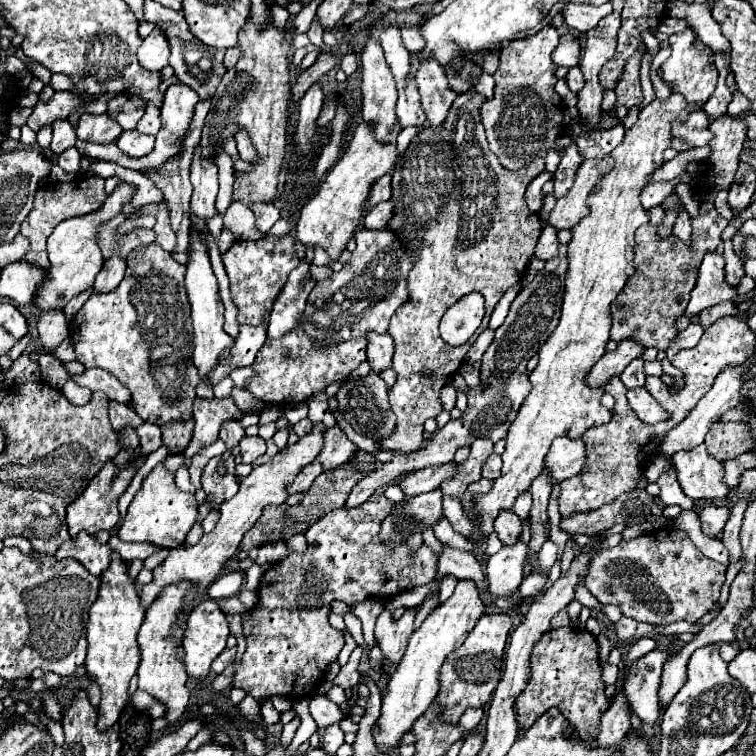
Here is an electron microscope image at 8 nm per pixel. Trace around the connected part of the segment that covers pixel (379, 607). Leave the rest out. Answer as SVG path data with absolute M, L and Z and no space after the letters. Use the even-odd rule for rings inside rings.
M369 599L351 606L352 612L361 619L363 636L369 650L371 650L376 645L374 628L377 617L384 611L384 609L384 601L376 601L374 599Z

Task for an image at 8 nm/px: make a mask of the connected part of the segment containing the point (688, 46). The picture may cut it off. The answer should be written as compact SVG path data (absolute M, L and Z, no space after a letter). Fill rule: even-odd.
M687 27L681 33L671 35L669 37L671 57L663 63L661 71L663 71L663 79L673 85L673 91L685 95L685 99L689 103L705 103L711 97L711 93L715 91L715 83L717 83L719 73L715 69L713 57L707 55L707 51L699 51L695 47L695 39L697 39L697 33L691 27Z

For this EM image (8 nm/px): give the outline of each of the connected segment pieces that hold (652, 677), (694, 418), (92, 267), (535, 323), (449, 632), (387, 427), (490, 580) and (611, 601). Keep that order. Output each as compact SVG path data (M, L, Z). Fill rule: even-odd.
M655 649L643 655L635 667L631 667L631 675L623 679L623 689L627 691L629 705L633 711L645 721L645 723L655 723L659 717L659 679L661 679L661 669L667 657L671 655L669 649Z
M743 363L743 365L737 365L737 367L725 367L725 369L719 373L719 377L715 379L713 387L711 387L711 389L699 399L699 403L693 407L693 411L691 411L677 427L673 427L671 431L667 431L667 435L665 435L665 439L663 439L661 447L659 447L659 455L665 457L665 459L671 459L671 457L673 457L675 453L679 453L679 451L689 451L691 447L701 445L703 439L705 439L705 433L709 431L709 427L711 427L715 421L719 421L725 411L729 411L729 409L733 409L733 407L739 405L739 389L741 389L741 385L743 385L741 375L743 375L747 369L749 369L749 367L747 367L745 363Z
M121 183L113 195L107 197L107 201L103 203L101 209L97 209L95 213L83 215L83 217L73 217L67 221L61 221L53 233L47 237L47 253L49 253L49 263L51 267L45 271L45 279L43 283L39 283L39 291L35 293L33 305L39 307L41 311L53 311L53 309L65 309L65 305L77 297L79 293L83 293L85 289L89 289L97 277L97 273L103 267L103 255L101 249L95 243L95 231L99 225L107 223L111 217L115 217L121 207L125 203L131 201L135 193L135 187L129 183Z
M559 245L559 255L547 261L547 265L535 275L531 283L527 283L519 295L515 297L509 315L505 323L495 331L495 339L489 345L489 349L483 353L481 369L479 369L479 387L469 389L469 405L465 413L457 421L449 421L445 427L441 427L435 437L431 437L415 455L393 455L391 461L383 463L381 469L371 471L365 475L351 491L345 507L359 507L365 503L377 489L383 485L393 483L405 473L419 471L423 467L431 465L443 465L451 463L453 455L459 447L471 445L475 439L485 437L497 443L507 435L509 425L515 421L515 415L525 401L527 393L531 391L527 361L539 351L539 347L547 341L547 335L555 329L555 323L559 323L559 303L563 299L563 279L567 273L567 245Z
M463 579L457 583L455 593L435 611L429 613L425 623L411 635L407 651L391 675L385 695L381 697L381 717L377 719L377 733L373 735L377 749L387 755L399 747L401 737L411 731L413 723L429 709L439 693L439 669L447 655L455 651L475 627L479 617L483 615L483 601L477 593L473 581Z
M369 373L365 379L355 379L341 385L337 393L337 409L343 413L343 417L351 423L351 427L357 433L369 435L375 441L381 441L387 435L391 435L391 431L395 431L395 415L389 411L391 407L389 407L389 397L387 397L387 385L375 373Z
M517 543L513 547L503 547L499 553L491 555L487 559L487 565L485 565L485 577L487 577L487 593L491 597L509 597L517 591L517 585L523 581L523 561L525 561L525 555L527 555L527 545L525 543Z
M661 527L653 533L641 535L631 541L621 541L613 549L605 549L599 555L593 557L589 573L587 573L587 589L597 597L603 605L615 605L621 609L625 617L655 623L655 625L667 625L675 621L689 621L697 623L719 599L721 585L725 583L725 571L727 567L707 559L687 537L685 531L675 527Z

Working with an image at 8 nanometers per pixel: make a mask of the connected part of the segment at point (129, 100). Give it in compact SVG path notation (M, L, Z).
M115 95L109 105L107 105L107 113L123 127L123 129L135 129L137 121L143 117L145 113L145 103L143 99L139 99L137 95Z

